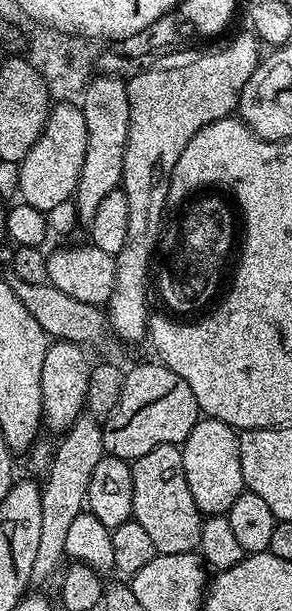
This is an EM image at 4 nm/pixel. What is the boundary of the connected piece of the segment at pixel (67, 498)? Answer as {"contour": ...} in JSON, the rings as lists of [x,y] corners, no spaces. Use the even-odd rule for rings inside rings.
{"contour":[[[89,414],[79,416],[71,428],[61,433],[59,440],[62,441],[59,442],[58,449],[52,452],[45,469],[46,484],[41,485],[40,543],[36,549],[36,563],[32,565],[32,581],[35,585],[44,583],[54,571],[57,573],[63,567],[66,556],[64,542],[68,538],[68,529],[71,528],[76,514],[80,514],[86,508],[88,482],[92,482],[92,470],[96,470],[96,462],[100,462],[104,455],[102,424]]]}

